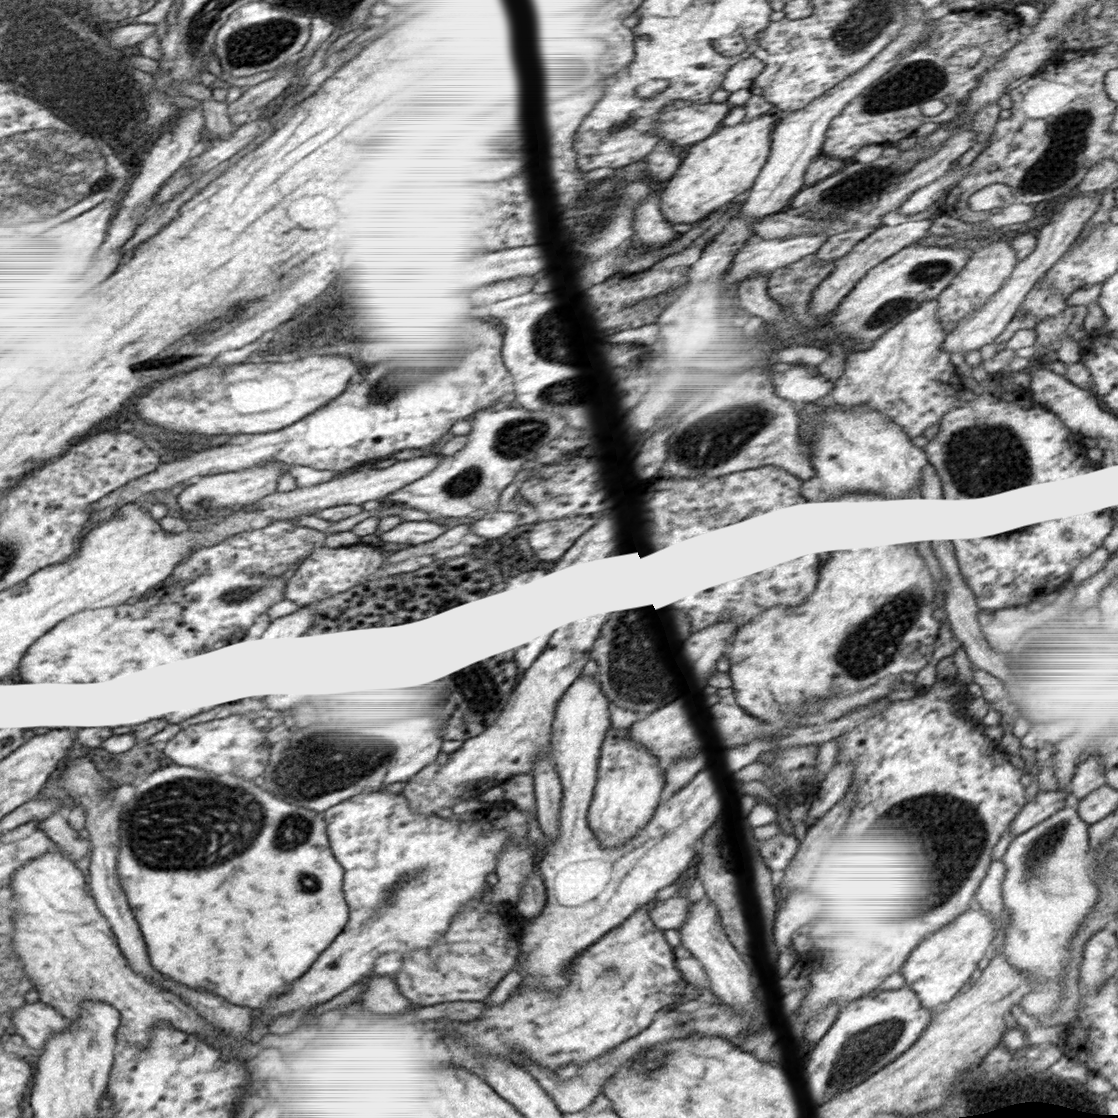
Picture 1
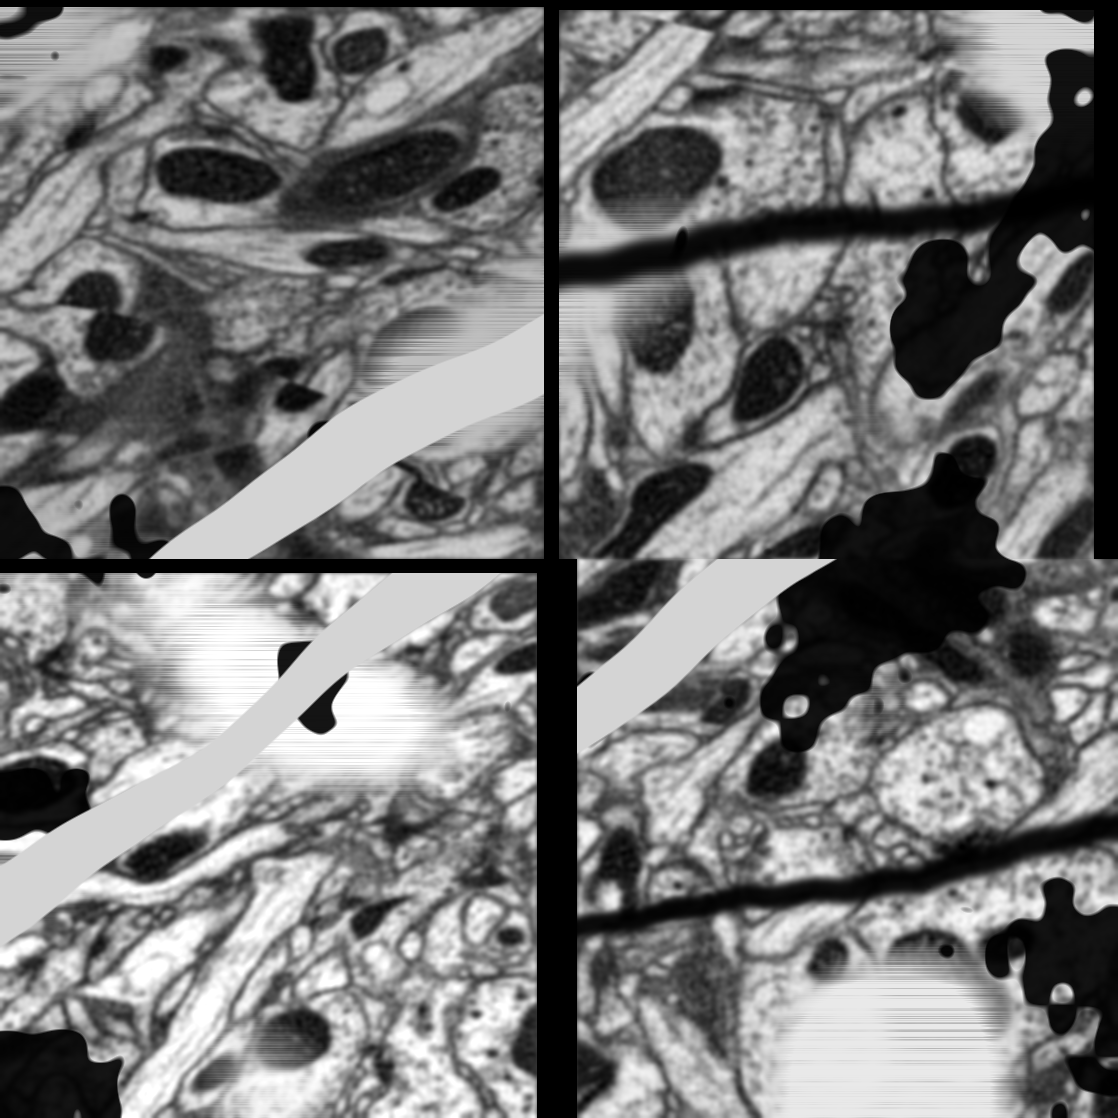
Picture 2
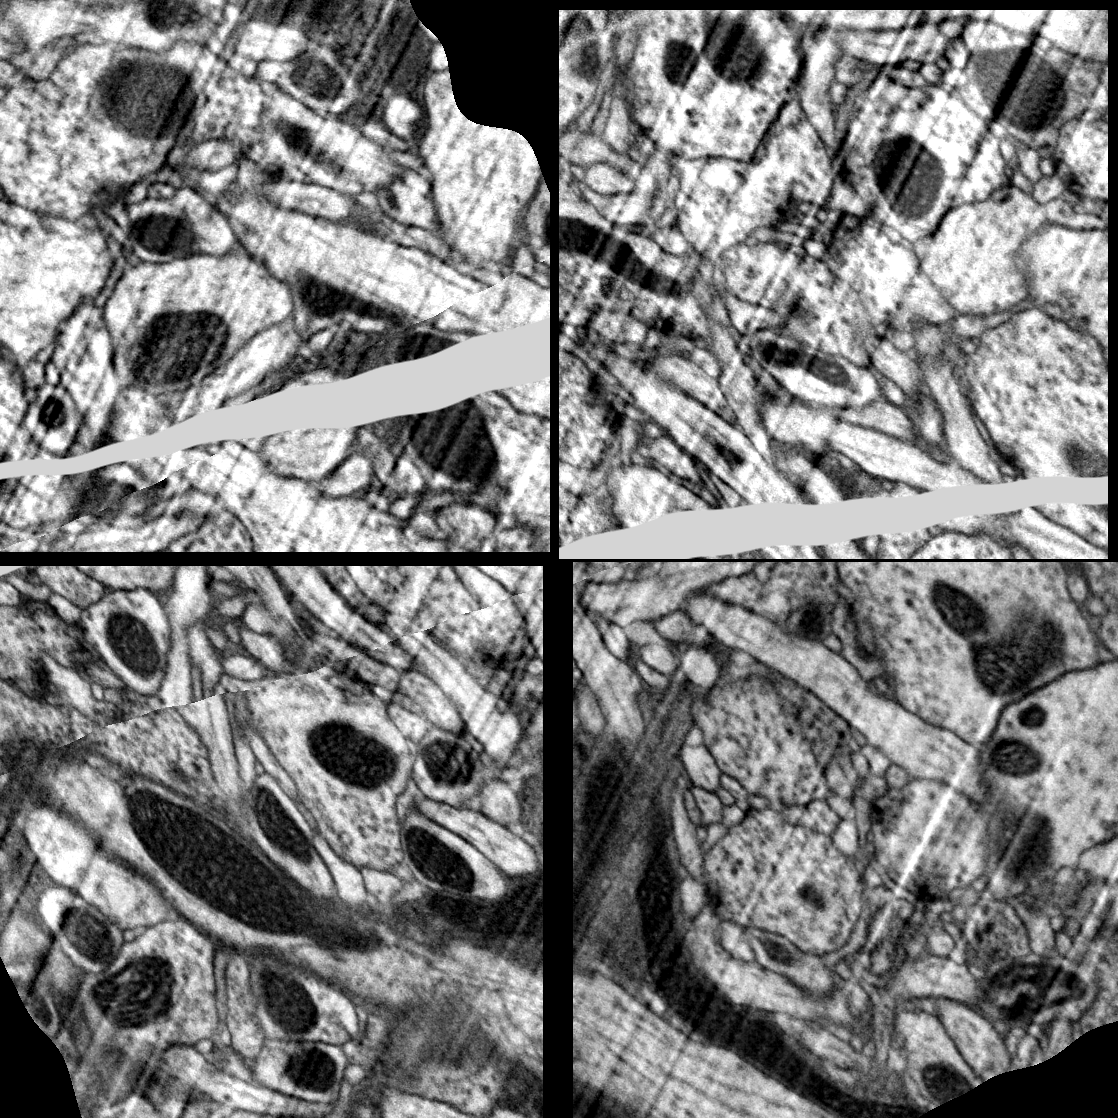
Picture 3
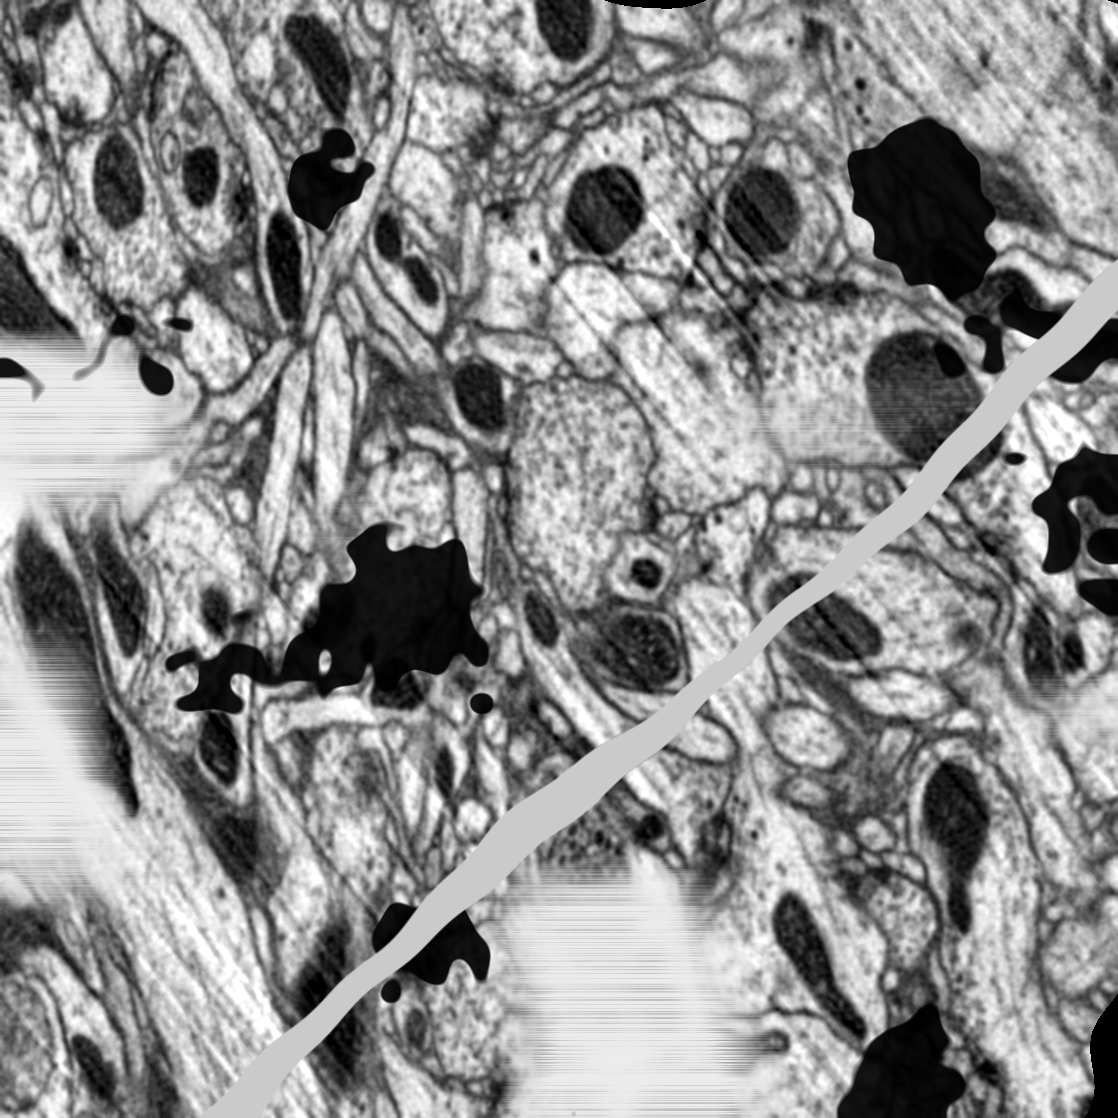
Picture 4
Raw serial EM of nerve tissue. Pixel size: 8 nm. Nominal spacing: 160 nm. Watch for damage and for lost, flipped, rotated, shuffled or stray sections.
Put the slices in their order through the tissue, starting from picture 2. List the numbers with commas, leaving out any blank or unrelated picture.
2, 3, 4, 1

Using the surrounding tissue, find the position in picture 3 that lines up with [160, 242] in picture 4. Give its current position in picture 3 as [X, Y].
[579, 491]

